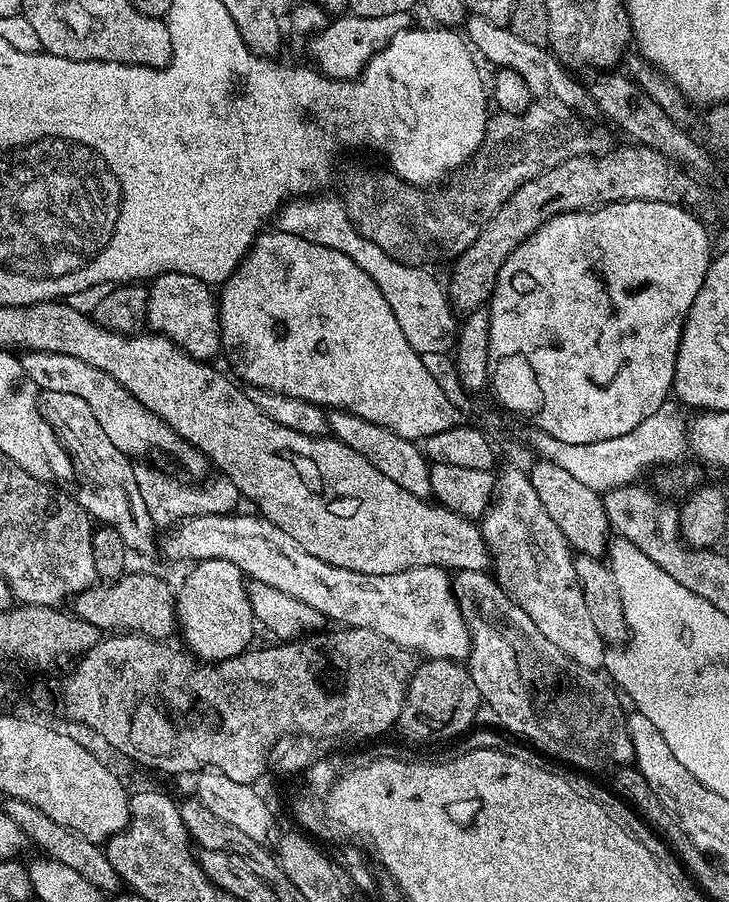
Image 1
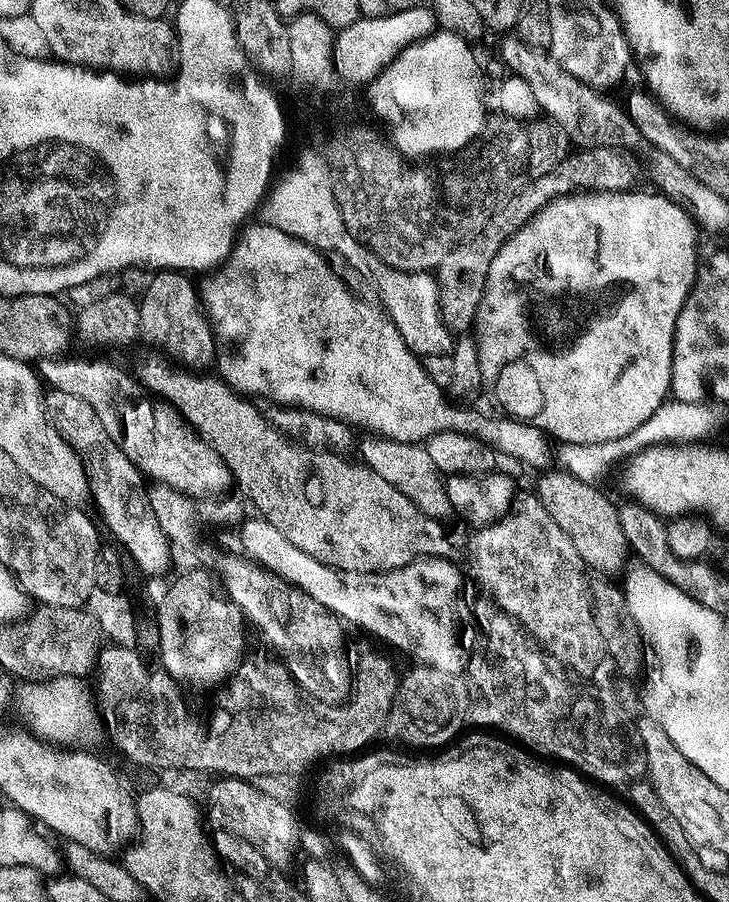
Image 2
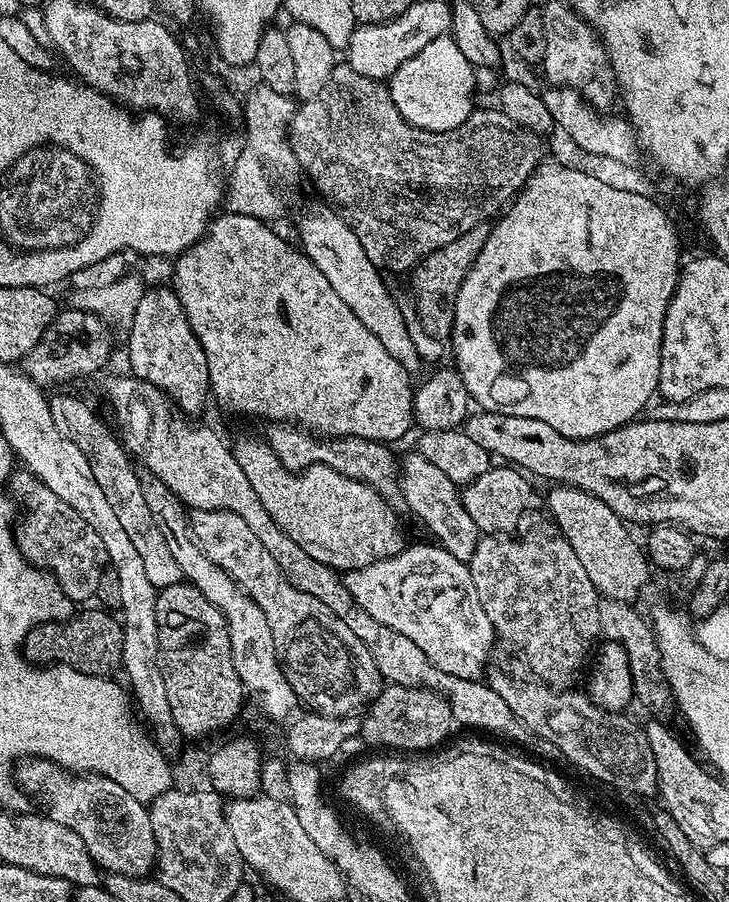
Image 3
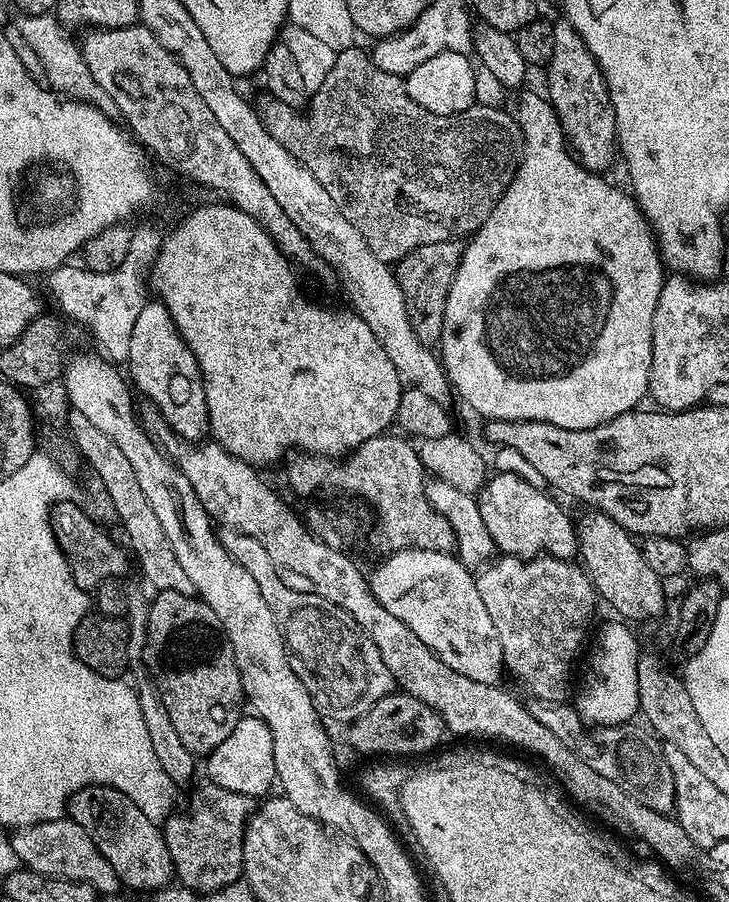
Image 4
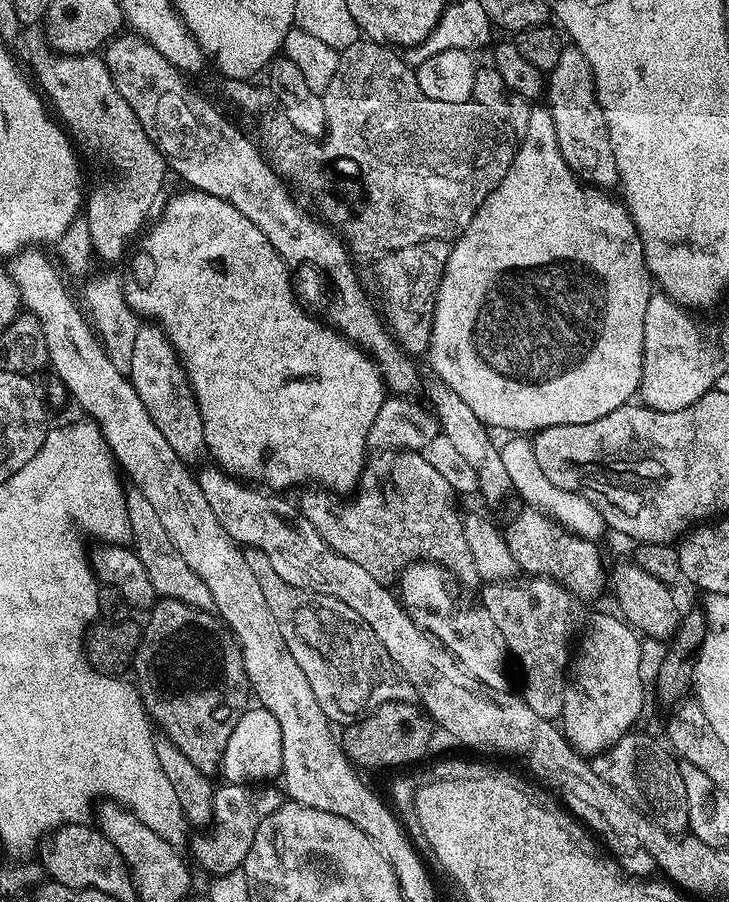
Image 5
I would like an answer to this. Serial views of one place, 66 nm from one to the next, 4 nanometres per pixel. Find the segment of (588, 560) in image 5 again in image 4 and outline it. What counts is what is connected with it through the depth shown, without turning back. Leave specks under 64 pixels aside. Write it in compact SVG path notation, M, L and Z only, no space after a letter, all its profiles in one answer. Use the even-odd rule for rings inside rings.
M497 471L489 475L478 493L477 506L495 547L503 555L532 560L547 553L556 559L569 561L577 555L578 541L574 520L564 513L559 499L551 500L547 494L549 495L543 487L530 484L509 472Z

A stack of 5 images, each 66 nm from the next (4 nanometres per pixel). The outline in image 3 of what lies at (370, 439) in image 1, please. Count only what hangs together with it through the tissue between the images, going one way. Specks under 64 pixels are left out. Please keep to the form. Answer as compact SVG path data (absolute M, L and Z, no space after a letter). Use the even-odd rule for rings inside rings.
M411 451L401 459L398 470L400 496L411 512L430 530L438 544L459 561L469 563L482 534L463 504L459 487L442 470L431 465L417 451Z

